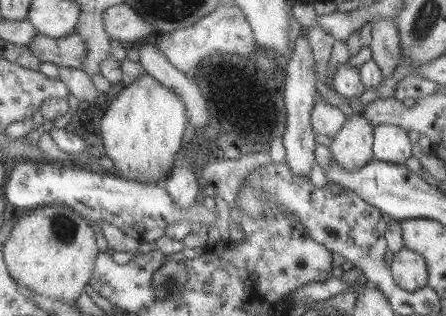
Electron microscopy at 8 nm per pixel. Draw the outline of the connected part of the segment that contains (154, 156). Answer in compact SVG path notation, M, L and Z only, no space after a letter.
M144 73L116 95L101 120L105 155L115 166L112 174L119 174L119 178L139 184L165 183L178 159L178 153L183 149L189 123L184 101L173 90L163 87L154 77Z

